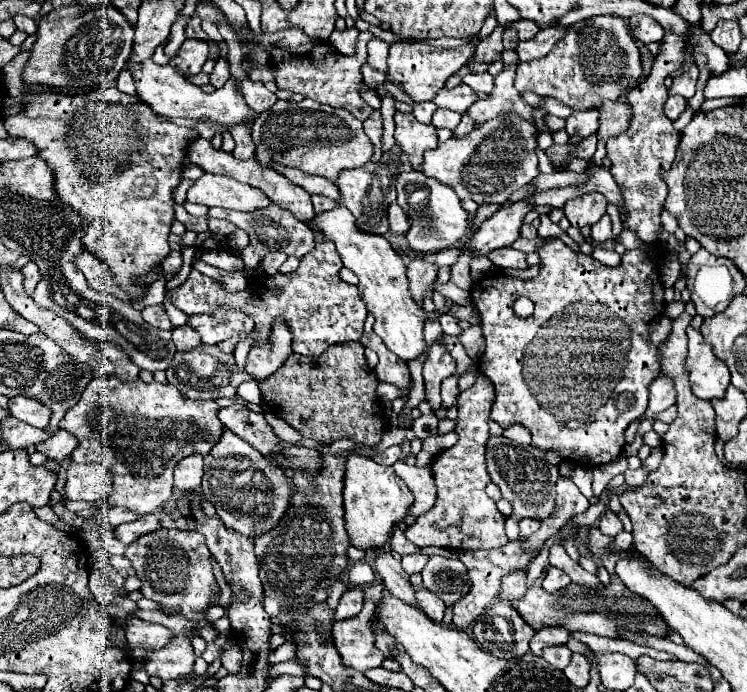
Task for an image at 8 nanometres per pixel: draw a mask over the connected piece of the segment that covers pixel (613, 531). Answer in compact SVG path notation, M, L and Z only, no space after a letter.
M609 508L601 514L601 518L599 518L599 530L603 532L603 534L607 534L607 536L617 536L619 532L623 532L623 524L621 524L621 520L617 518L617 514L615 512L609 512Z

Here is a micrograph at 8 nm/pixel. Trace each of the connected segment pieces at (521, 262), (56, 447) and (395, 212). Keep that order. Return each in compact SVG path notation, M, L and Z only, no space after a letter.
M499 248L495 252L489 252L487 258L501 268L525 268L525 254L515 248Z
M57 430L49 440L37 444L35 448L39 452L45 452L47 458L61 462L61 460L65 460L65 458L69 458L73 454L73 450L77 448L77 438L71 436L65 430Z
M399 204L389 206L389 230L397 234L405 234L409 230L409 218L405 216Z

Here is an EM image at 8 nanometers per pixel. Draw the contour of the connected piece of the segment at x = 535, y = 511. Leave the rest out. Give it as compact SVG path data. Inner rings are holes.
M491 436L487 442L487 466L491 474L491 482L495 482L503 498L513 504L513 516L505 520L505 530L511 540L519 538L519 520L523 518L537 518L545 520L547 516L553 514L553 484L559 478L559 468L549 464L545 460L545 452L535 448L535 446L525 446L517 444L505 436Z

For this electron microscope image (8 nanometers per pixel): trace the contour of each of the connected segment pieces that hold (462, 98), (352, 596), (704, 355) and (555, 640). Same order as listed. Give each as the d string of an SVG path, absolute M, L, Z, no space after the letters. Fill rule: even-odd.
M459 84L457 88L441 88L433 102L439 106L439 108L447 108L447 110L453 110L453 112L459 112L459 114L465 114L467 108L477 100L475 92L467 86L467 84Z
M357 586L353 590L347 590L337 606L337 620L345 620L345 618L353 618L361 612L363 608L363 588Z
M687 328L687 336L689 336L689 356L685 366L689 370L689 382L693 394L703 400L723 398L731 380L725 362L713 354L711 346L703 340L699 330Z
M543 628L533 636L529 646L531 646L533 654L541 656L543 648L557 646L557 644L567 644L567 640L569 640L569 630L565 630L565 628Z

